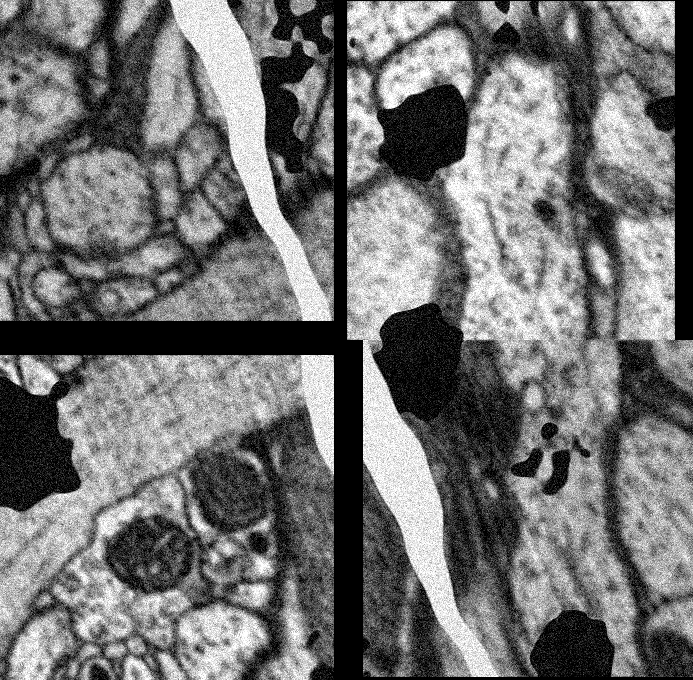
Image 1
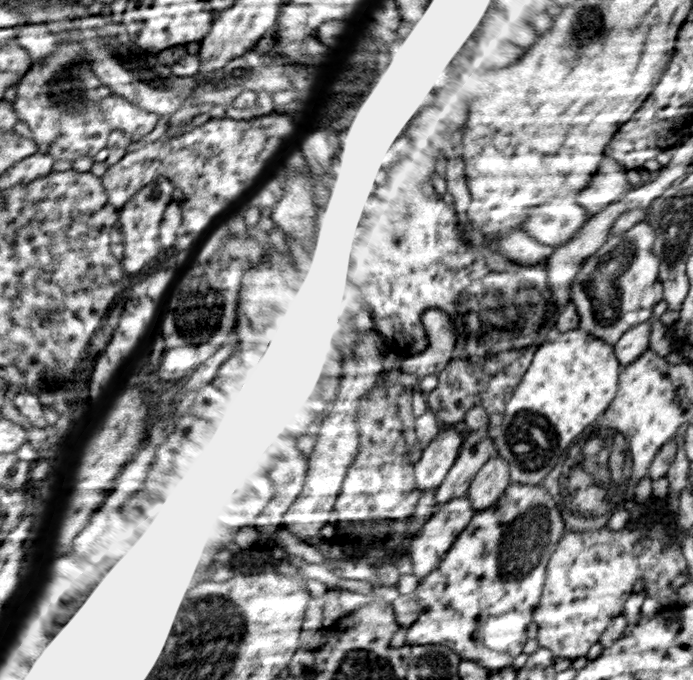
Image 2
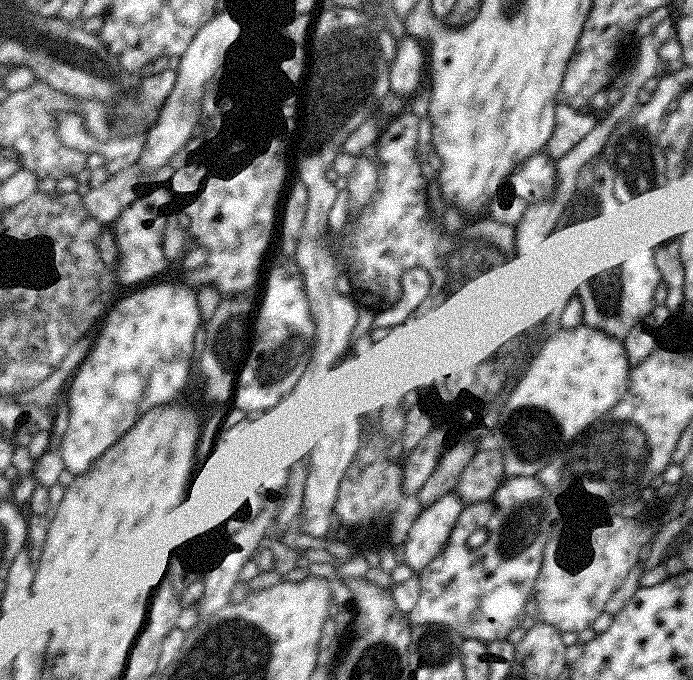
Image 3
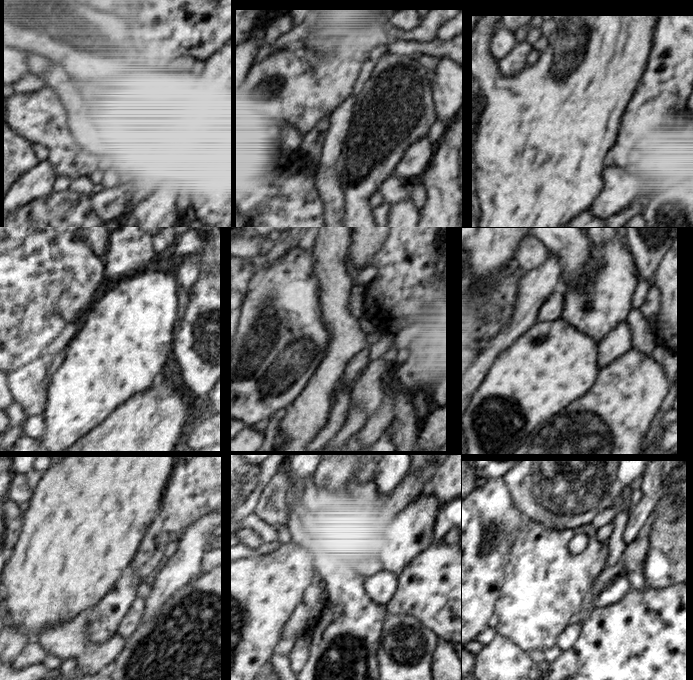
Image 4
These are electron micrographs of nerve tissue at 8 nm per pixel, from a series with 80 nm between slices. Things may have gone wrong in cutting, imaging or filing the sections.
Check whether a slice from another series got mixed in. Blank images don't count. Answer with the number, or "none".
1

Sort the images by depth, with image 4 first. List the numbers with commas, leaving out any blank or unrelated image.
4, 3, 2

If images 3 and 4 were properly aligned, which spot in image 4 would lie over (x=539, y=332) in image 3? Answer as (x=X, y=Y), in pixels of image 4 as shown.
(x=516, y=323)

